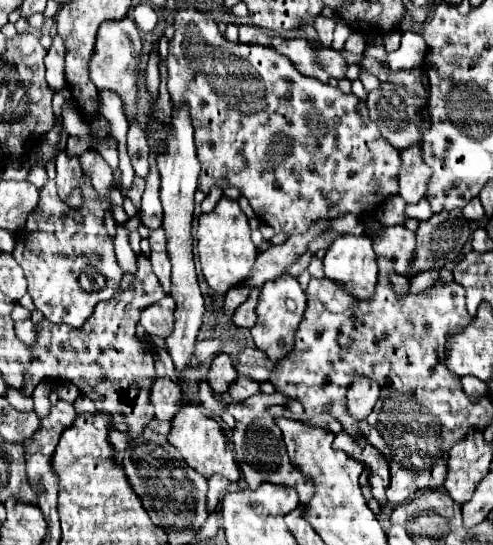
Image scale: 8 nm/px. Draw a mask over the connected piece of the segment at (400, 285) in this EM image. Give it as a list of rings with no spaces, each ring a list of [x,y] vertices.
[[[390,273],[390,285],[394,289],[394,293],[398,297],[406,297],[408,295],[408,279],[404,275],[398,275],[398,273]]]

